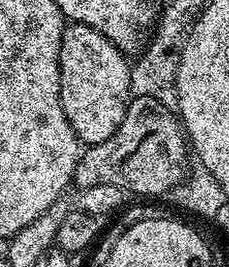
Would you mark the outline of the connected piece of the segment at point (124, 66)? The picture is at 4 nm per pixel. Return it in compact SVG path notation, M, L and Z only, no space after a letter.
M66 24L59 51L61 102L63 111L82 146L98 145L123 123L131 100L129 88L130 62L99 31L86 25Z

